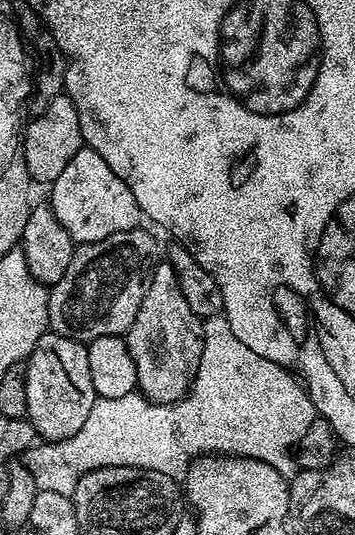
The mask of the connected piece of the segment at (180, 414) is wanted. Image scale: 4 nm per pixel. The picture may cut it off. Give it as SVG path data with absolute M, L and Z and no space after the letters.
M225 314L213 315L202 325L204 353L200 357L198 375L190 386L190 393L177 403L154 403L141 393L98 399L88 413L88 421L72 433L72 437L59 443L39 442L25 452L24 462L32 473L39 491L51 491L73 496L80 477L101 467L139 467L164 473L175 481L185 480L191 463L200 455L239 455L256 461L264 461L287 477L298 474L300 468L296 448L304 429L312 425L316 417L314 403L301 382L286 368L252 353L228 325Z

